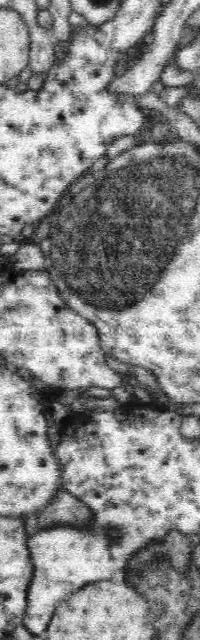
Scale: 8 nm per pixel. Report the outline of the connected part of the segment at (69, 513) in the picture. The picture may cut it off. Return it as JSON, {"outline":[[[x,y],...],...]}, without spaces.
{"outline":[[[63,488],[57,490],[51,502],[43,506],[43,510],[37,514],[42,529],[67,524],[75,528],[85,528],[91,522],[91,518],[91,509]]]}

